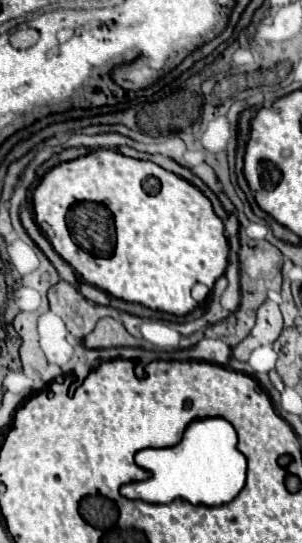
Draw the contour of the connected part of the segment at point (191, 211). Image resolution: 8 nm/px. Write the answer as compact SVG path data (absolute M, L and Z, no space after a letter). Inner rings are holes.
M93 150L85 156L79 156L75 160L69 160L69 162L61 162L57 166L53 166L43 178L41 182L37 184L37 188L33 190L33 212L35 212L35 222L41 226L43 234L47 236L47 240L53 244L55 252L73 266L73 270L79 274L79 278L87 284L93 284L97 288L101 288L103 292L115 296L115 298L121 298L125 302L137 302L137 304L143 304L147 308L153 308L153 310L161 310L161 312L169 312L169 314L177 314L177 316L183 316L183 314L189 314L193 308L195 308L195 300L191 296L191 288L201 282L209 288L213 288L215 280L225 272L225 266L227 266L227 254L229 254L229 246L227 246L227 238L223 234L223 222L221 218L213 212L213 206L209 202L209 198L205 198L191 182L179 178L177 174L149 162L149 160L137 160L137 158L129 158L129 156L123 156L121 152L117 150ZM149 178L155 178L159 180L159 192L153 192L151 194L151 188L145 186L145 182Z

